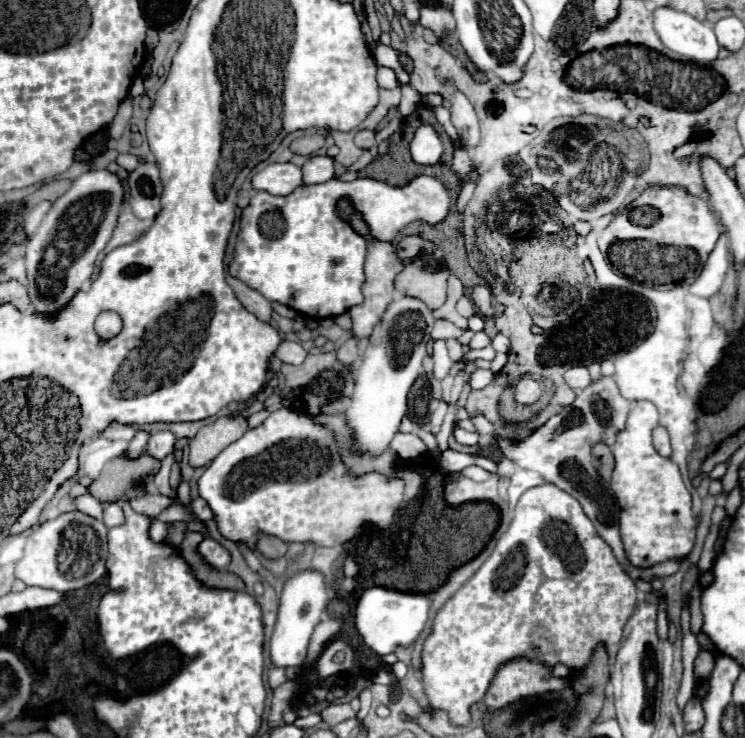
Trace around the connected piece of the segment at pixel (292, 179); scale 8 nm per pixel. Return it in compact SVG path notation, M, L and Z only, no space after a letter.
M270 163L252 177L252 187L272 195L290 195L302 185L302 169L294 163Z

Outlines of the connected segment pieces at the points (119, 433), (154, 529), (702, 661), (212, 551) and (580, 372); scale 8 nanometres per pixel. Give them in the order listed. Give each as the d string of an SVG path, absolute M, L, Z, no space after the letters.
M112 423L104 433L102 437L110 439L110 441L132 441L136 435L136 429L134 427L128 427L128 425L118 425L118 423Z
M154 521L150 525L150 539L154 539L154 543L162 543L164 537L166 537L166 523L160 523L160 521Z
M700 651L696 663L694 663L694 673L696 673L696 679L700 677L708 677L710 671L714 667L714 655L710 651Z
M204 539L200 545L198 545L198 549L196 549L198 553L200 553L200 557L210 565L210 567L214 567L214 569L218 569L218 571L224 571L226 567L228 567L228 563L230 563L230 553L226 551L226 549L222 549L216 541L212 541L212 539Z
M576 365L576 367L570 367L566 373L564 373L564 379L566 383L572 387L572 389L584 389L586 385L590 385L590 373L586 367L582 365Z

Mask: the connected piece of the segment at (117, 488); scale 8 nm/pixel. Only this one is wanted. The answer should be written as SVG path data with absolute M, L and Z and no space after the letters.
M142 453L136 459L128 459L126 455L120 455L106 463L100 477L94 479L88 491L100 501L120 501L128 485L150 483L152 477L158 473L158 469L160 469L160 461L154 459L152 455Z

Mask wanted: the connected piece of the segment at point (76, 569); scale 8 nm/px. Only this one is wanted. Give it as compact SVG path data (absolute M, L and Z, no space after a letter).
M70 511L34 529L26 541L24 557L16 565L16 577L26 585L38 585L66 593L98 581L106 573L106 555L108 527L82 511Z

